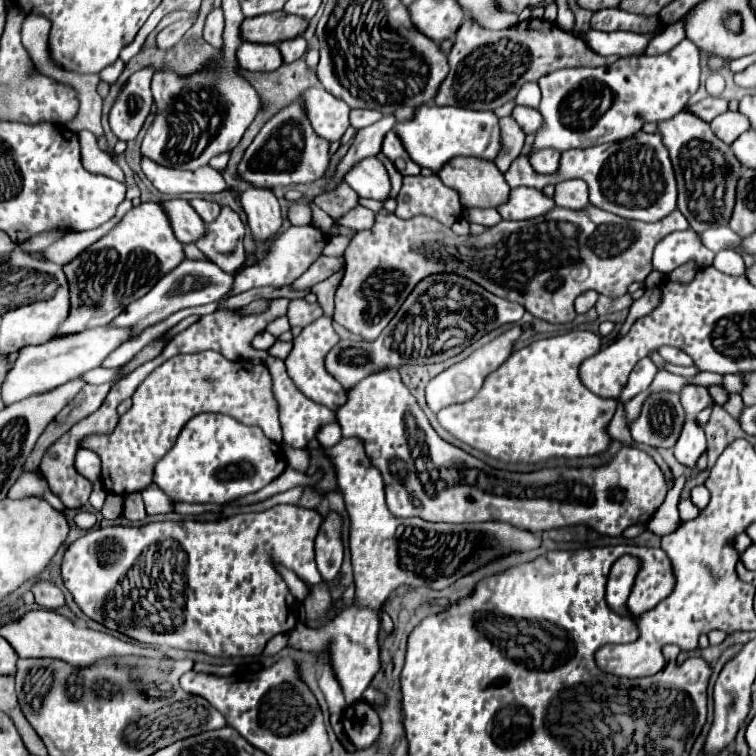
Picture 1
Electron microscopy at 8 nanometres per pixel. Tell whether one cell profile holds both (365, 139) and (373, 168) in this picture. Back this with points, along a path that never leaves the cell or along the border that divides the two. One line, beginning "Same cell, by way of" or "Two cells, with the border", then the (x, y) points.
Two cells, with the border (344, 182), (343, 177), (345, 173), (358, 162), (361, 162), (361, 159), (377, 156)

